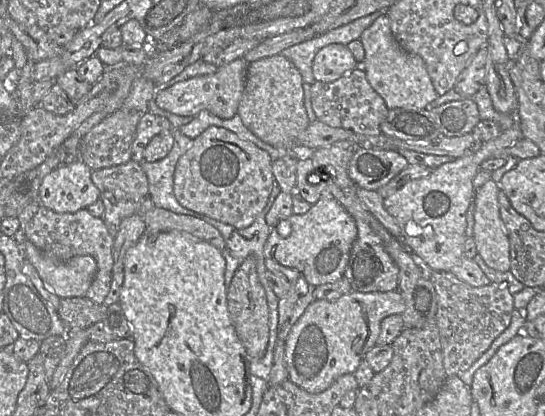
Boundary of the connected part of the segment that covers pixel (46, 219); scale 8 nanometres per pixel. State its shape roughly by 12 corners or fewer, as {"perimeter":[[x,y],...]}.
{"perimeter":[[40,205],[25,238],[60,261],[96,260],[85,297],[104,303],[114,238],[86,208],[58,213]]}

